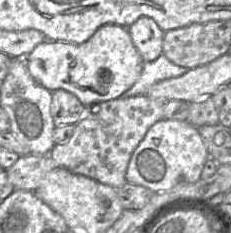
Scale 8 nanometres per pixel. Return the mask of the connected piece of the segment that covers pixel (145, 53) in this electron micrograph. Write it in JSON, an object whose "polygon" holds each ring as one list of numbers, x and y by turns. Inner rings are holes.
{"polygon":[[140,17,127,29,144,61,154,61,162,54,165,32,153,18]]}

